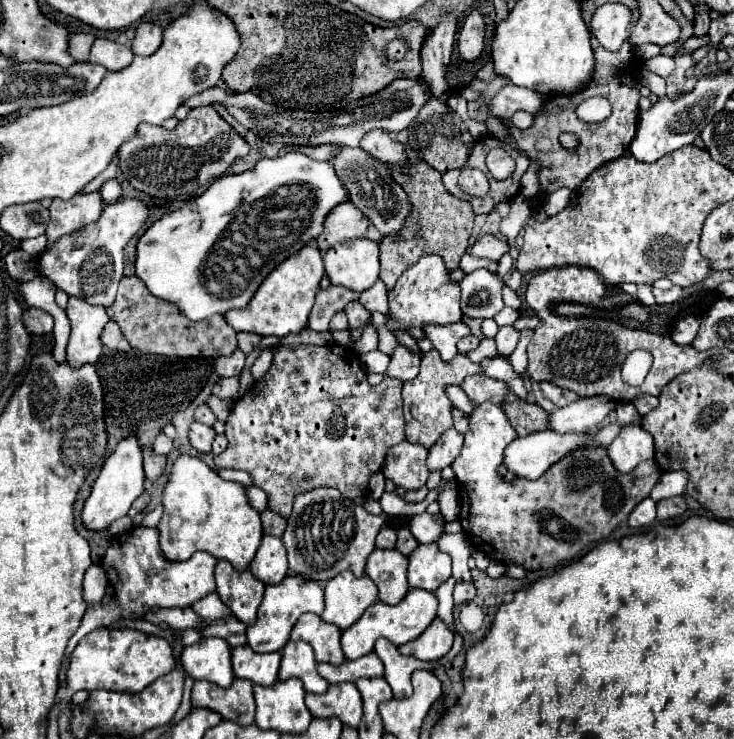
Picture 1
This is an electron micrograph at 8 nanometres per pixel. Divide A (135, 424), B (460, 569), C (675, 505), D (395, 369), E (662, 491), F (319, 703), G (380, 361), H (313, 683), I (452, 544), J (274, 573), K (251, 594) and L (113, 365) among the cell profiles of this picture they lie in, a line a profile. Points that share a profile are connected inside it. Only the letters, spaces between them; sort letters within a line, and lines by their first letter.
A L
B I
C
D
E
F
G
H
J
K

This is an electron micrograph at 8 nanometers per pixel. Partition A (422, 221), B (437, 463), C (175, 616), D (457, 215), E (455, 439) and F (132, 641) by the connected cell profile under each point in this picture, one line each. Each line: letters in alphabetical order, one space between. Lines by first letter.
A D
B E
C
F

